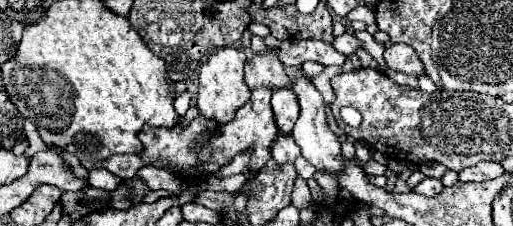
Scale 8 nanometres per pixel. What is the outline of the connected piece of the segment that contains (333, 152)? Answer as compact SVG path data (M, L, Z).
M301 77L301 79L293 79L291 81L291 89L295 91L297 99L299 99L299 105L301 105L301 115L295 123L295 129L293 129L293 139L297 141L297 145L301 147L301 153L303 157L315 165L317 171L323 171L323 173L329 173L333 177L337 177L343 167L345 167L345 161L341 157L341 143L337 139L337 135L329 129L327 125L327 117L325 117L325 103L323 103L323 97L321 93L313 87L313 83L307 79L307 77Z

